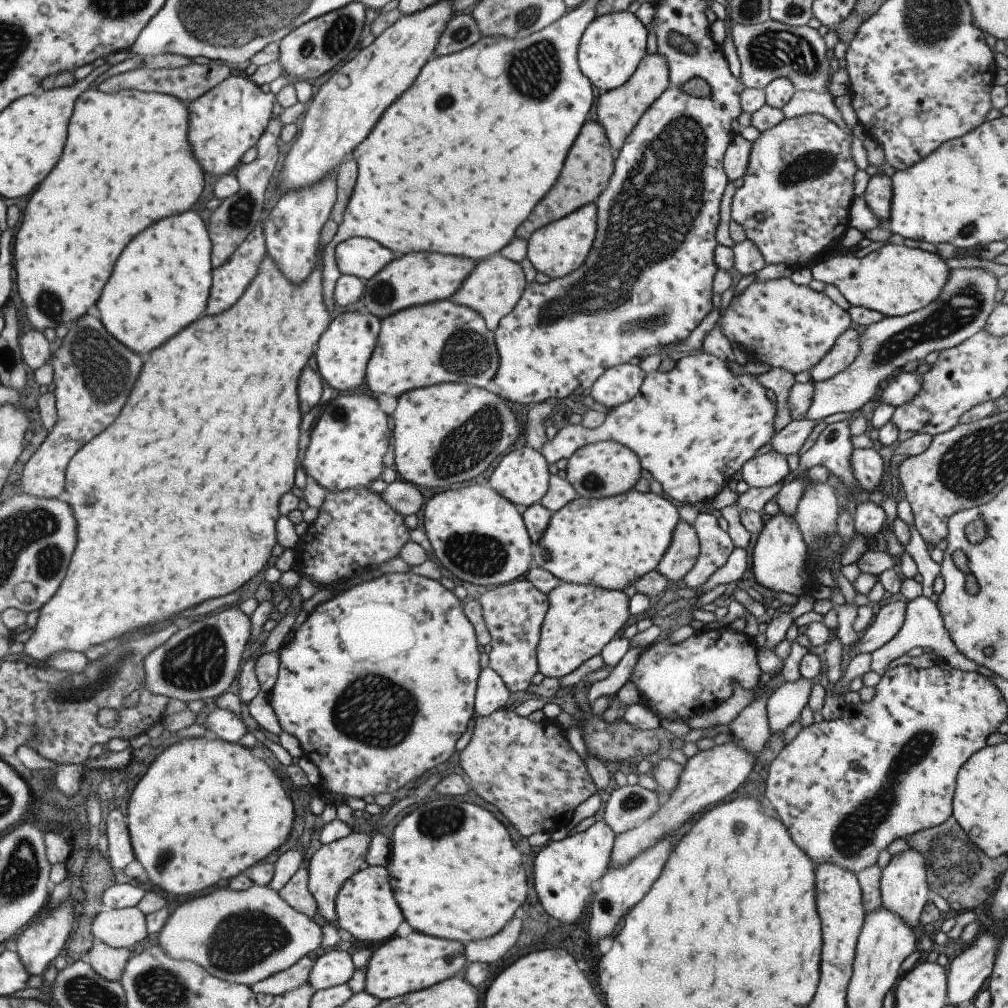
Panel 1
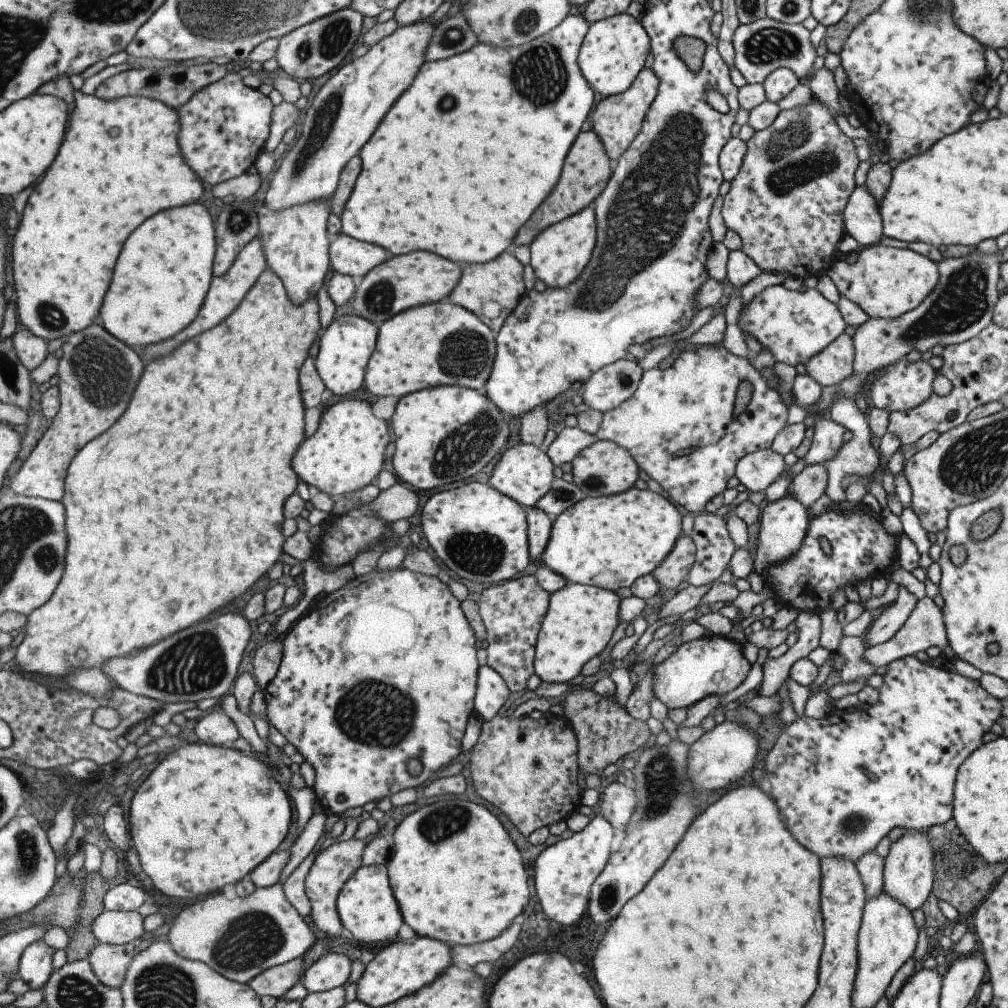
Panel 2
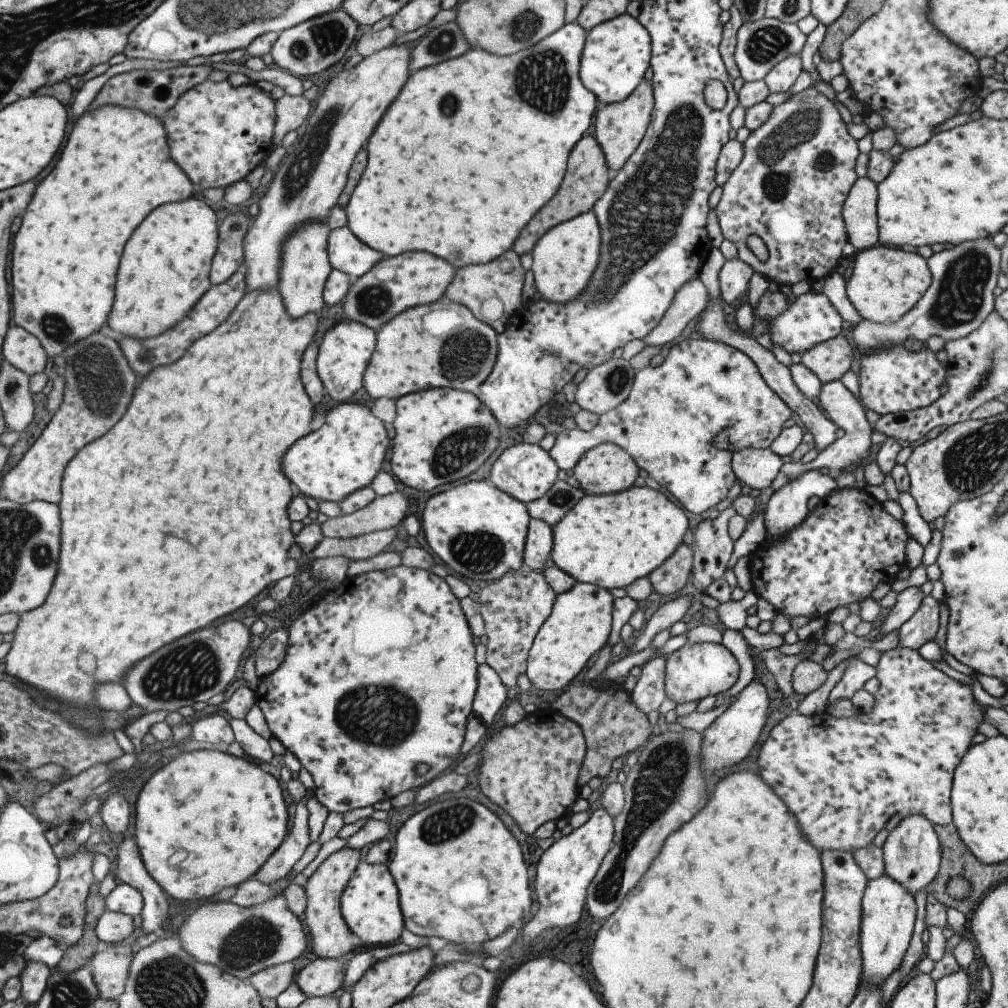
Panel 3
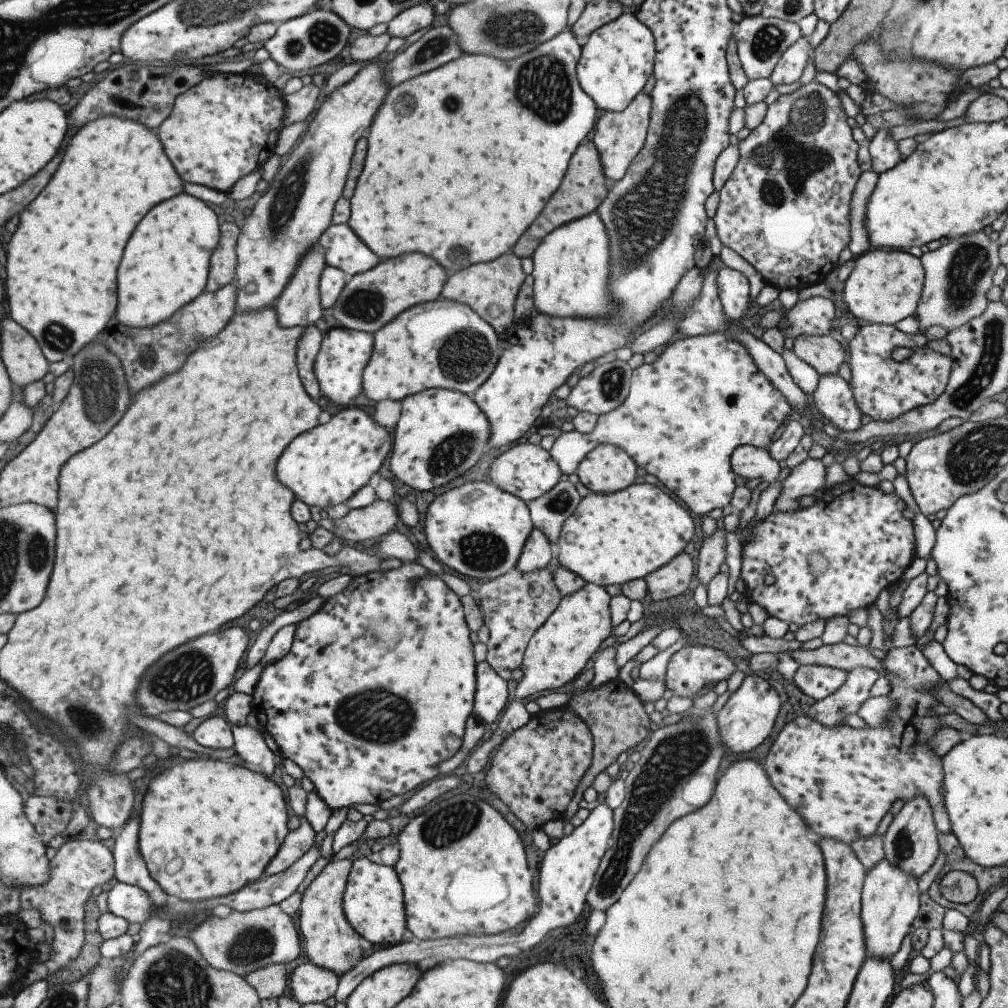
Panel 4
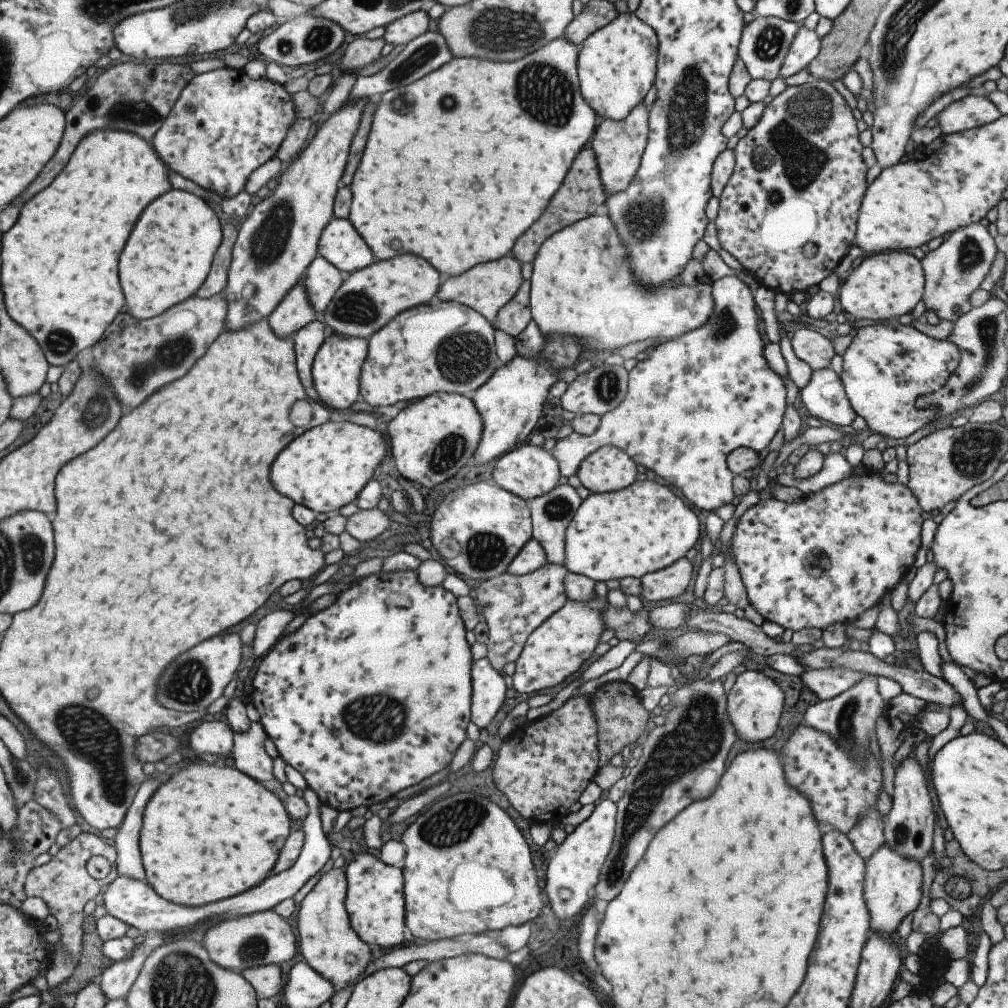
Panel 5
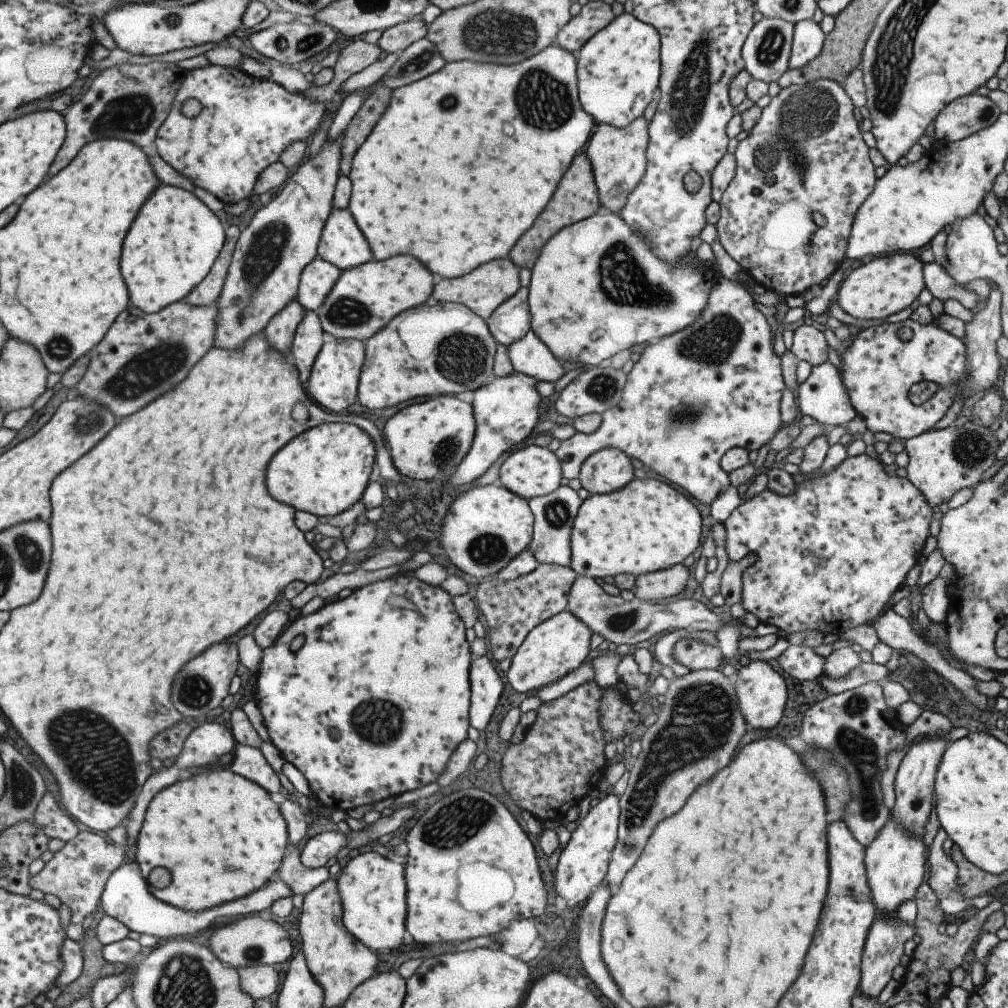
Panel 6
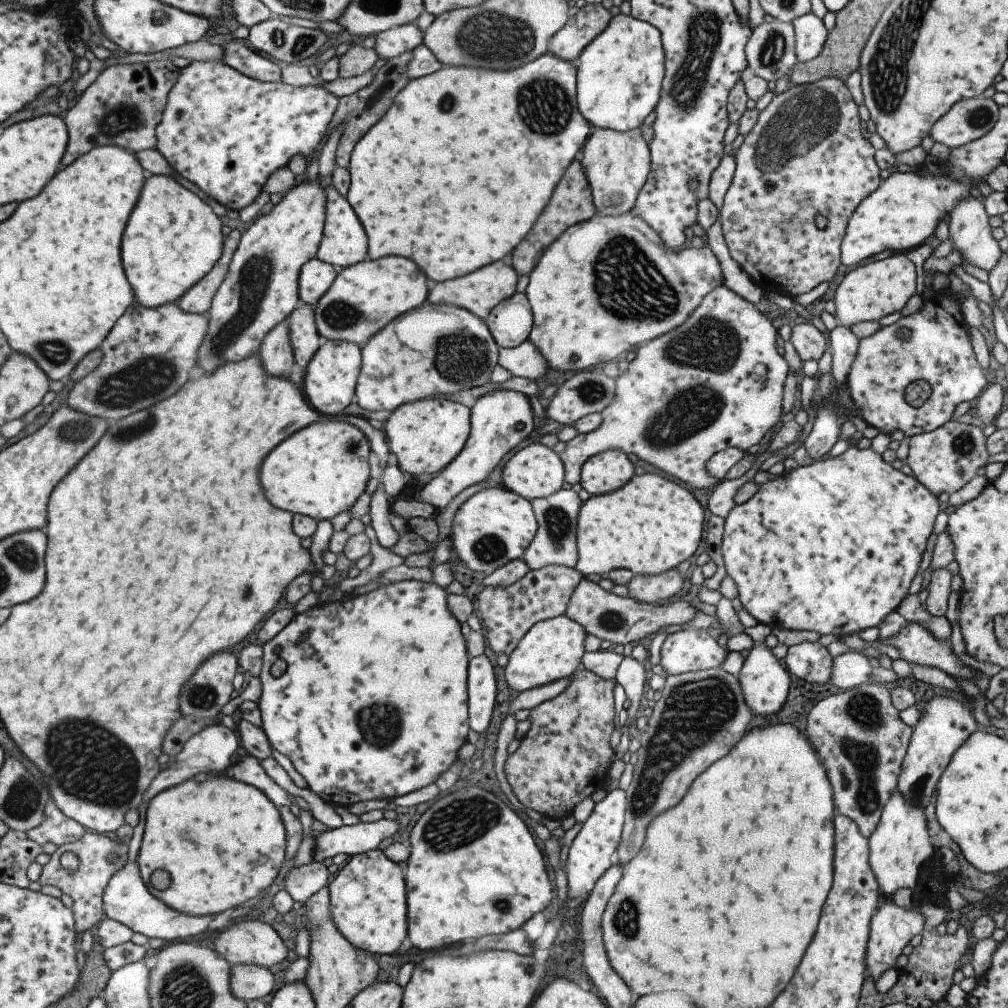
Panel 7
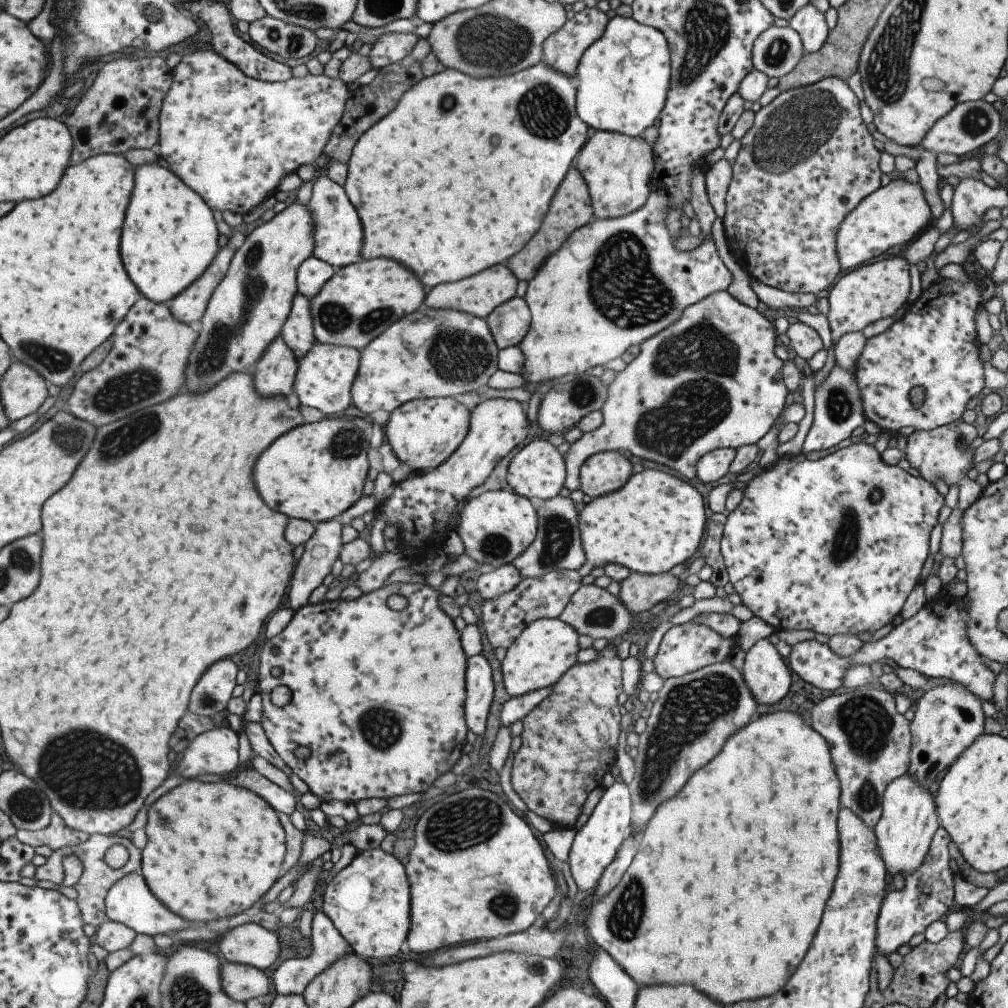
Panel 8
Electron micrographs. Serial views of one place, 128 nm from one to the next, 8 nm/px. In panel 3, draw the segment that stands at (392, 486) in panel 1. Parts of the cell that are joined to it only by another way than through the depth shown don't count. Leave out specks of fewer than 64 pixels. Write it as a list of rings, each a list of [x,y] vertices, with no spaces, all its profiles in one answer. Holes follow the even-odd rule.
[[[399,490],[376,496],[367,506],[348,515],[329,517],[319,524],[324,537],[349,538],[394,527],[405,518],[409,500]]]

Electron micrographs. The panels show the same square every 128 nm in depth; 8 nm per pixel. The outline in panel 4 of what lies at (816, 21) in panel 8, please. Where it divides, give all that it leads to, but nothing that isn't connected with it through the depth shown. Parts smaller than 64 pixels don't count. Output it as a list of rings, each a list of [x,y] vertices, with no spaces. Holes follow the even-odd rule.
[[[807,37],[797,38],[785,53],[779,58],[777,64],[772,69],[770,76],[773,86],[779,84],[791,84],[798,82],[807,61],[812,54],[811,46]]]

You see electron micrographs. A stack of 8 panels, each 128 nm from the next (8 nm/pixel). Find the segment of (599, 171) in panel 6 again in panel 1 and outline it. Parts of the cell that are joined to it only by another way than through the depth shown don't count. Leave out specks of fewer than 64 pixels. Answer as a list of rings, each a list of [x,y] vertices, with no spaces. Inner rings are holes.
[[[645,53],[633,74],[617,88],[601,92],[597,98],[595,114],[597,122],[603,127],[610,148],[616,153],[623,144],[625,137],[631,132],[639,117],[647,110],[647,107],[659,98],[659,95],[668,87],[668,66],[666,58],[659,53]]]

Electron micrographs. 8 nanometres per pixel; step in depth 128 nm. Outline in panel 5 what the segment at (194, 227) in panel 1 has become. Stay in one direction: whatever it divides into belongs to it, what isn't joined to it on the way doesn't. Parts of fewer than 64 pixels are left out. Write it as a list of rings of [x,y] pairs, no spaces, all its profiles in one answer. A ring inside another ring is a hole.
[[[171,188],[151,201],[137,218],[118,258],[123,310],[142,321],[194,296],[209,272],[221,237],[219,220],[202,198]]]

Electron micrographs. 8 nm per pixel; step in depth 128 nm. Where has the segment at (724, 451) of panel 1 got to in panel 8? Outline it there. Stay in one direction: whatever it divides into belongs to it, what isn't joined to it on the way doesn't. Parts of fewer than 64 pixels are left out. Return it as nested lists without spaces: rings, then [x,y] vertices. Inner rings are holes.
[[[726,290],[708,294],[683,309],[673,324],[640,342],[635,358],[608,384],[607,396],[600,408],[601,424],[571,443],[563,456],[565,488],[570,491],[580,488],[580,466],[599,451],[627,450],[637,458],[669,466],[681,478],[691,480],[696,477],[694,466],[704,454],[721,447],[735,451],[742,446],[755,445],[782,412],[788,393],[782,381],[783,362],[773,353],[777,343],[774,326]]]

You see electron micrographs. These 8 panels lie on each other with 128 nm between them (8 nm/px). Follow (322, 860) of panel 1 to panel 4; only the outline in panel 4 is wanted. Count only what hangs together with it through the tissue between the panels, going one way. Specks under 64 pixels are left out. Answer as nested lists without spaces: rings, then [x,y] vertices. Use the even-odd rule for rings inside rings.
[[[330,860],[300,896],[299,934],[309,960],[337,976],[350,969],[362,956],[362,938],[351,929],[342,910],[342,896],[351,869],[349,860]]]

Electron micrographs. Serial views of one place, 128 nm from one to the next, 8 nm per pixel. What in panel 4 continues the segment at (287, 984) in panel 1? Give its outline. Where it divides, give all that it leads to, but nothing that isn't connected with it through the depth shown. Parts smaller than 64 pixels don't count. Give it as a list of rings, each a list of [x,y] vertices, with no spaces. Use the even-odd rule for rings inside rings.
[[[281,963],[251,971],[244,979],[256,990],[260,999],[277,998],[285,988],[285,967]]]

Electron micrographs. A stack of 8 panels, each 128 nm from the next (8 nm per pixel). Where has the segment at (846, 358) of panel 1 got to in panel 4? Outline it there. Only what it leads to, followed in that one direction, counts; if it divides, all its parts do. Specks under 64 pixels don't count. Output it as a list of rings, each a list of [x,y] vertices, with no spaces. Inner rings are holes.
[[[825,333],[793,336],[793,354],[811,366],[818,376],[836,374],[841,362],[845,362],[845,352],[831,336]]]

